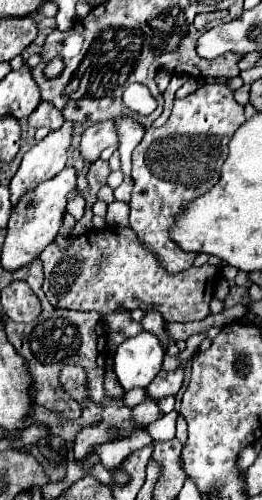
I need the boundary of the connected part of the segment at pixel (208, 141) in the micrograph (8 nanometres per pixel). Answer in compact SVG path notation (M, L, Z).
M203 83L193 95L175 101L171 117L163 127L149 127L145 137L133 151L133 197L129 225L139 239L151 247L167 271L179 273L189 269L197 255L183 251L169 237L169 229L185 211L185 203L205 195L221 177L221 167L227 159L227 143L235 129L245 121L243 105L233 99L227 85Z

